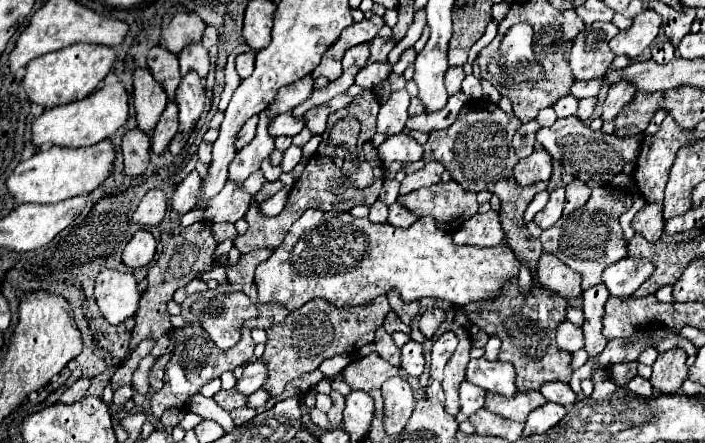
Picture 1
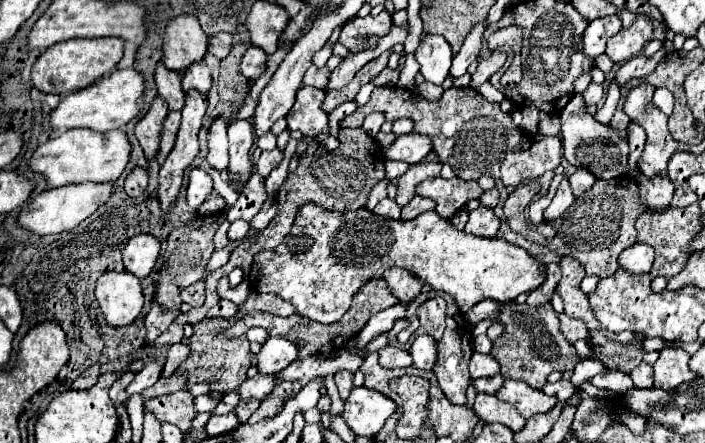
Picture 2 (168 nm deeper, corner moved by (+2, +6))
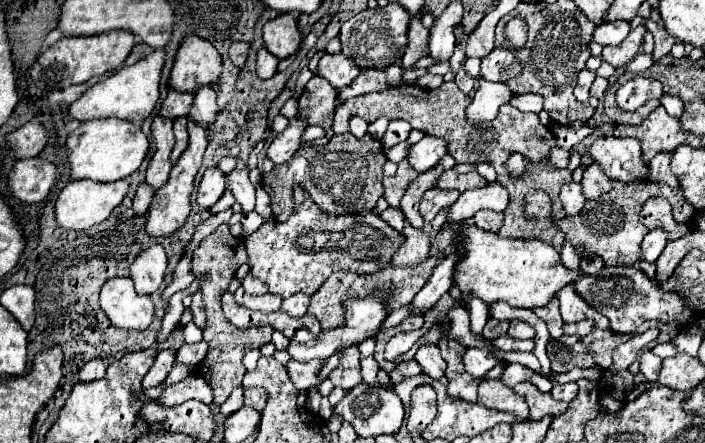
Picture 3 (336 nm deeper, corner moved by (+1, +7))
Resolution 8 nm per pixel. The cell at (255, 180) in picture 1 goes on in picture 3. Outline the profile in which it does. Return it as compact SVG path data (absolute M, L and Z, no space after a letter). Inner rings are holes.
M299 117L291 119L289 127L271 141L271 145L267 149L267 157L275 165L283 165L285 161L289 161L293 157L293 153L301 145L301 133L303 133L303 129L305 129L305 125L303 125L303 121Z

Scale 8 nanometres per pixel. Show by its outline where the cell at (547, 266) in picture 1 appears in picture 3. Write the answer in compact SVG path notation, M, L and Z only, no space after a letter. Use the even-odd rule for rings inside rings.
M569 283L559 291L559 303L561 303L561 317L565 323L575 323L581 319L593 319L599 329L611 329L607 317L599 315L573 287L575 283Z

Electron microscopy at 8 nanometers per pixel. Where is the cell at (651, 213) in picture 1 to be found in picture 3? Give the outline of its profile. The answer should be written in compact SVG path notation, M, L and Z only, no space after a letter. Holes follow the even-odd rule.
M659 153L659 155L655 155L653 161L649 163L649 177L647 177L647 181L667 183L669 187L679 187L675 175L671 173L669 161L671 161L671 153Z

